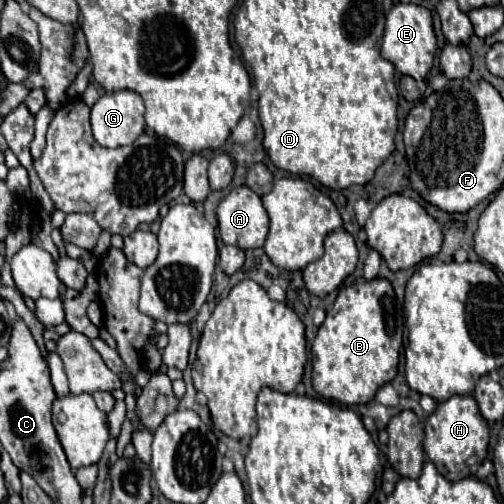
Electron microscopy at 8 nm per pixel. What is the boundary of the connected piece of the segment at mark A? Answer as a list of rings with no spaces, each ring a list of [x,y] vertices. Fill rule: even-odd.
[[[247,185],[233,189],[217,207],[219,233],[223,243],[241,249],[257,249],[265,245],[269,217],[261,197]]]

